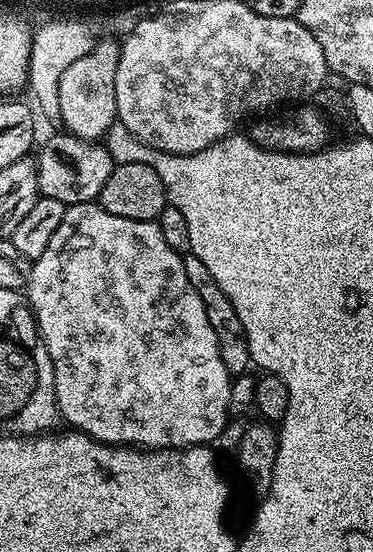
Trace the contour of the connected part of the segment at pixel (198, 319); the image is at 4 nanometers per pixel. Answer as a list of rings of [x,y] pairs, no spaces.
[[[97,202],[89,204],[72,204],[67,207],[64,218],[60,222],[56,234],[48,241],[44,254],[33,260],[30,266],[30,279],[26,281],[25,295],[30,301],[30,309],[34,311],[34,320],[38,323],[38,333],[42,335],[44,346],[52,358],[52,370],[54,371],[54,385],[56,386],[56,402],[58,403],[58,414],[63,421],[66,420],[71,429],[83,432],[85,436],[98,440],[101,444],[117,444],[119,446],[133,446],[135,448],[192,448],[196,444],[213,445],[218,436],[224,430],[226,421],[231,419],[229,414],[229,396],[232,377],[224,366],[224,358],[220,358],[220,346],[216,342],[216,330],[212,330],[212,322],[208,322],[208,313],[204,311],[204,302],[200,302],[200,294],[192,290],[192,282],[188,282],[188,274],[184,274],[183,253],[172,250],[168,242],[164,242],[164,234],[160,234],[160,226],[153,220],[133,220],[132,218],[116,218],[116,214],[108,214]]]

